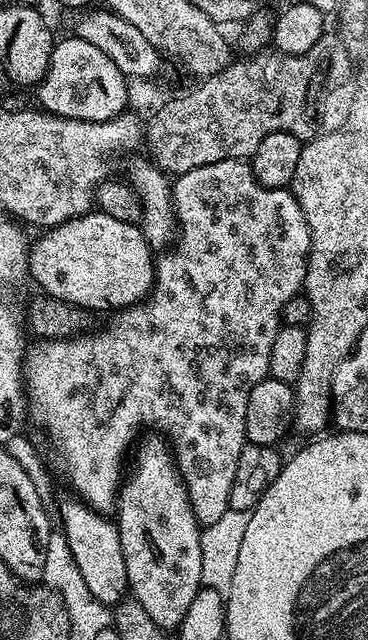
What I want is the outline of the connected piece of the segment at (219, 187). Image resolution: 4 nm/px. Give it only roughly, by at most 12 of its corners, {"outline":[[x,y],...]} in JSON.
{"outline":[[248,160],[172,182],[179,240],[105,329],[37,339],[61,473],[117,508],[141,428],[198,525],[309,267]]}

